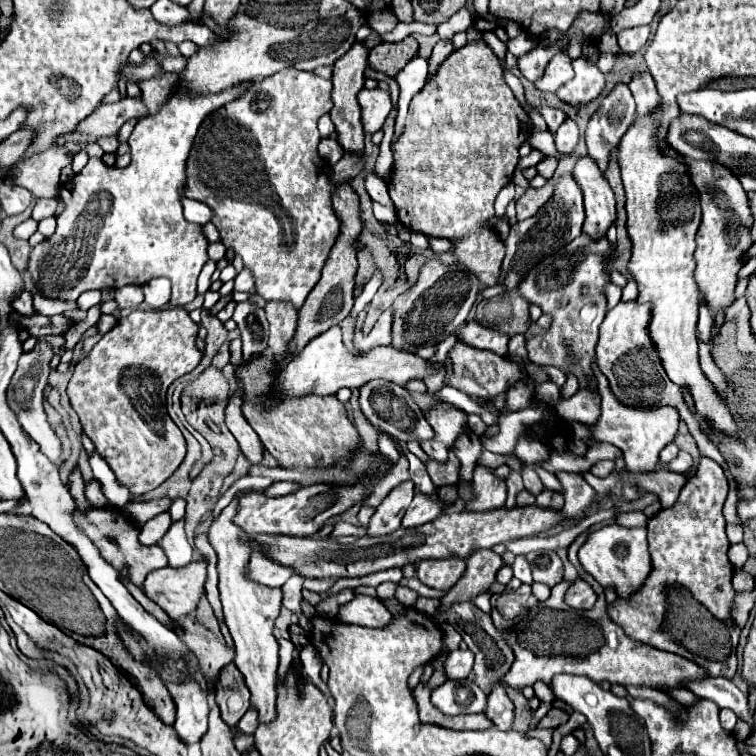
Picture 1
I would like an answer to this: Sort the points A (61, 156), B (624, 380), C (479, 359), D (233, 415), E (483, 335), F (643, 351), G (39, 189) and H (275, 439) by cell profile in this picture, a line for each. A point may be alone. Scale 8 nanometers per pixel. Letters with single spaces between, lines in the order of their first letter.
A G
B F
C
D
E
H

